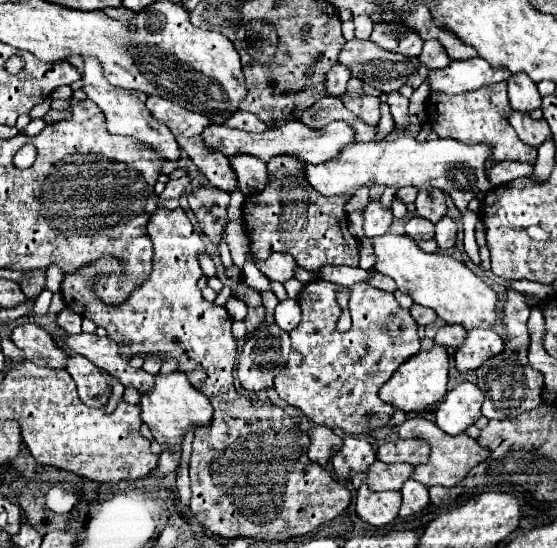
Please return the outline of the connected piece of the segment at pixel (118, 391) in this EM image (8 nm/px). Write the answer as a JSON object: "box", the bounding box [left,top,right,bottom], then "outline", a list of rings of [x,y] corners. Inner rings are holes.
{"box":[106,376,125,414],"outline":[[[111,376],[111,379],[113,392],[111,394],[110,401],[106,406],[107,414],[111,414],[115,410],[117,404],[122,400],[125,390],[125,387],[118,381],[118,379],[116,379],[116,377]]]}

